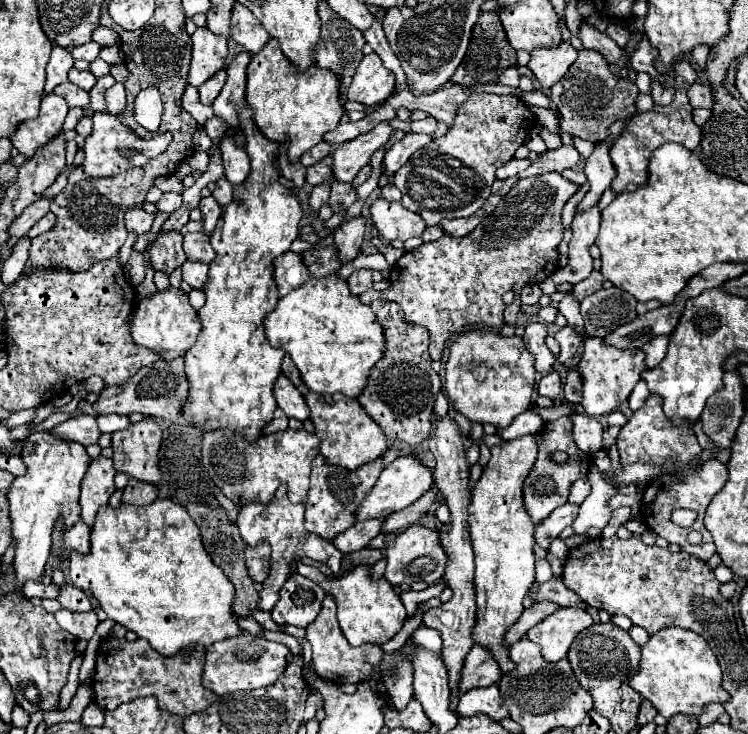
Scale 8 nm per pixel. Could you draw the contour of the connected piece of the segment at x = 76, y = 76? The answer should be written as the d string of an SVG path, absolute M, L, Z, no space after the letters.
M71 68L69 70L69 80L73 84L77 84L79 88L83 90L91 90L95 86L95 76L89 72L89 70L77 70L77 68Z

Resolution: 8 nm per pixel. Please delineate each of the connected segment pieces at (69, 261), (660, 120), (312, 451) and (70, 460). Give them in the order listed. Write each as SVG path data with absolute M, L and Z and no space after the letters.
M91 180L67 184L51 202L51 212L57 216L57 224L51 232L33 238L27 266L65 266L73 272L83 272L95 260L115 256L127 238L127 228L123 224L123 208L101 196L91 184Z
M677 60L673 64L675 70L675 98L669 106L659 106L655 104L651 110L647 112L635 112L627 122L623 132L613 140L611 144L611 160L617 168L617 176L611 184L615 194L621 192L629 192L629 190L637 190L639 186L647 184L647 164L649 164L649 156L655 148L659 148L661 144L667 142L679 142L689 150L695 150L701 142L701 128L693 122L693 108L689 104L687 98L687 90L689 86L697 80L697 70L687 62L687 60Z
M227 428L221 430L211 430L203 434L203 466L209 472L211 480L215 482L217 488L223 490L223 494L227 498L231 498L237 506L243 504L251 504L251 502L271 502L275 490L281 484L289 486L289 500L293 504L305 502L307 498L307 490L309 490L309 472L311 472L311 460L319 454L319 438L307 430L283 430L283 432L275 432L275 434L263 434L259 436L255 442L245 442L245 438L239 432L229 432Z
M49 430L29 434L21 450L21 458L27 466L27 474L13 480L11 492L7 496L13 522L11 532L17 544L15 574L19 584L27 580L41 580L43 566L51 550L51 532L59 516L65 520L67 528L69 524L75 524L75 520L79 520L79 484L91 462L83 444L57 438Z

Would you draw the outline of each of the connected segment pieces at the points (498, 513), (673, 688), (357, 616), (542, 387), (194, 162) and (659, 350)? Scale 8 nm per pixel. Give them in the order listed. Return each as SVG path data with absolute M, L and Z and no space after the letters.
M521 436L515 440L503 440L491 448L491 460L487 462L483 476L473 488L469 504L469 532L475 552L475 592L477 592L477 624L473 628L475 644L491 650L501 670L515 668L511 664L503 642L503 634L523 612L523 598L535 582L535 556L533 556L533 520L525 510L523 482L537 460L537 436Z
M661 628L649 636L641 646L639 672L629 680L629 686L649 700L665 718L673 714L699 716L705 704L727 700L727 692L721 688L721 668L709 644L699 634L681 628Z
M297 562L297 572L307 576L313 582L323 584L323 588L335 598L337 620L339 620L341 632L345 634L345 638L349 640L351 646L361 646L361 644L367 644L367 642L385 644L401 630L401 626L407 618L405 606L399 600L399 594L395 592L393 584L387 582L385 578L373 580L371 572L369 572L369 566L357 566L357 568L353 568L351 572L343 574L339 578L327 578L315 566Z
M557 372L545 374L545 376L539 380L539 384L537 384L537 392L539 392L541 396L547 396L547 398L551 398L551 400L557 400L557 398L561 396L561 392L563 392L559 374L557 374Z
M195 150L189 158L187 158L187 162L191 164L191 168L199 174L199 172L205 172L205 168L207 168L207 164L209 164L209 154L207 152L203 152L203 150Z
M659 336L643 346L647 368L653 368L655 364L659 364L659 360L663 360L663 356L667 352L667 344L669 344L669 336Z

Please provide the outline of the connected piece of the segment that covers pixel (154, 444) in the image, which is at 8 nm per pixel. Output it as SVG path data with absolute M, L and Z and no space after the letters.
M143 418L141 422L129 424L125 430L113 434L115 470L143 482L159 484L159 446L161 428L155 420Z

